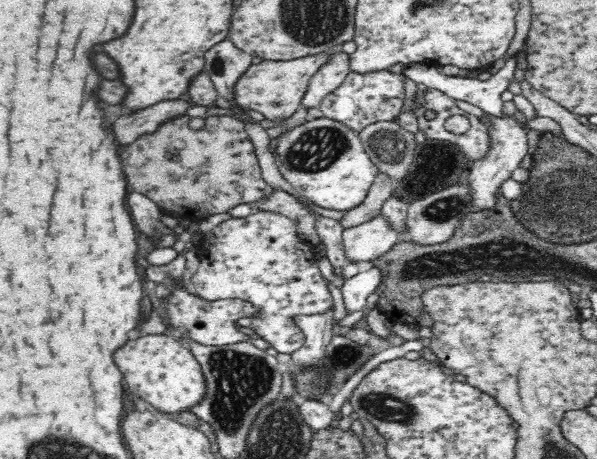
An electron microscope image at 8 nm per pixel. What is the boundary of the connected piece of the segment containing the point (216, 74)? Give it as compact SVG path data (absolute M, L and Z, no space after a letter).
M230 39L215 44L205 52L203 71L210 75L218 96L228 100L230 109L236 113L244 112L238 110L239 106L233 98L233 88L252 64L252 58L251 53L240 50Z

